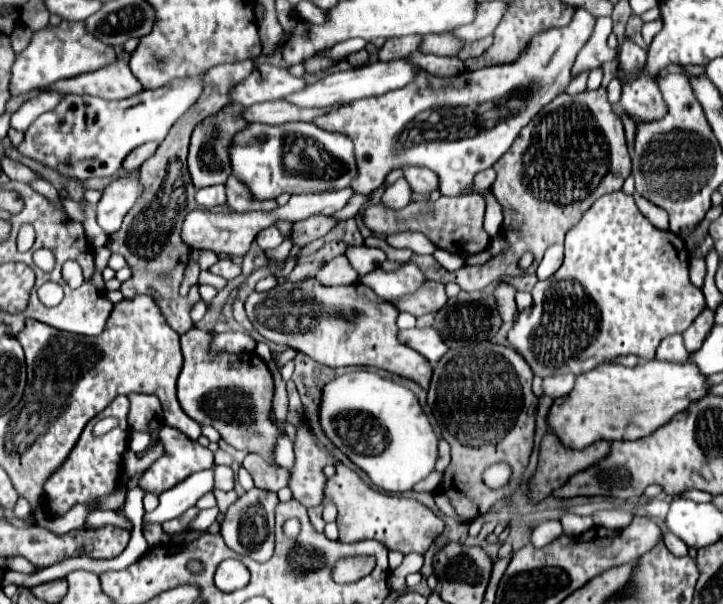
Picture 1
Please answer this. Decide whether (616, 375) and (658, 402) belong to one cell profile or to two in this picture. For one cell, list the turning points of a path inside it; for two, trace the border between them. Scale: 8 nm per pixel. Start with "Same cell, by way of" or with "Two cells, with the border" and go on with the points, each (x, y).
Same cell, by way of (627, 398)

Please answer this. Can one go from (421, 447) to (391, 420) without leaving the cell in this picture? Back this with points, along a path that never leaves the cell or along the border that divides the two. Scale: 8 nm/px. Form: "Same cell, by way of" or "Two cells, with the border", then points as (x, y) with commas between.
Same cell, by way of (405, 437)

